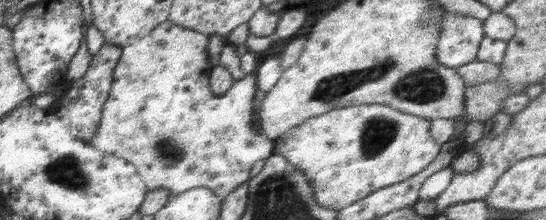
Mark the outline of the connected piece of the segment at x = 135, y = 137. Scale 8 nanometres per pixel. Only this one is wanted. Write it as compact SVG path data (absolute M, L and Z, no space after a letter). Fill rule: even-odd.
M168 19L162 25L156 26L156 29L152 30L150 34L146 34L143 38L134 41L130 46L123 47L121 57L118 59L113 70L111 90L102 109L97 135L91 138L90 143L96 150L104 151L111 155L118 155L120 158L128 159L128 162L134 163L143 181L146 183L148 191L165 188L169 190L169 194L173 197L190 189L206 187L213 190L214 194L226 198L228 194L238 189L243 182L251 180L250 168L252 168L254 162L263 158L268 159L273 154L274 142L268 137L260 136L252 128L252 124L254 124L252 110L256 108L254 98L258 89L256 75L252 73L236 79L232 83L232 88L224 95L212 94L211 86L208 86L208 74L210 74L212 68L210 68L210 62L208 62L208 56L206 56L206 46L208 46L208 36L206 34L194 30L186 30L186 28L176 25Z

